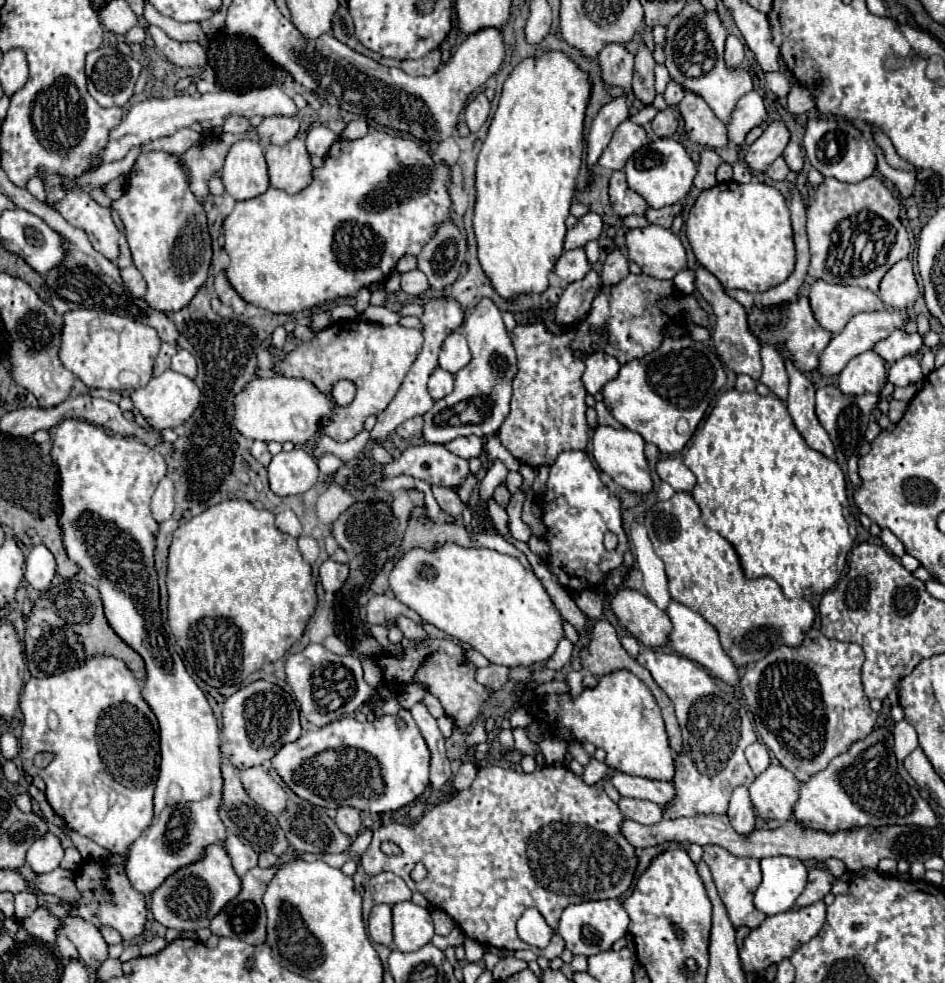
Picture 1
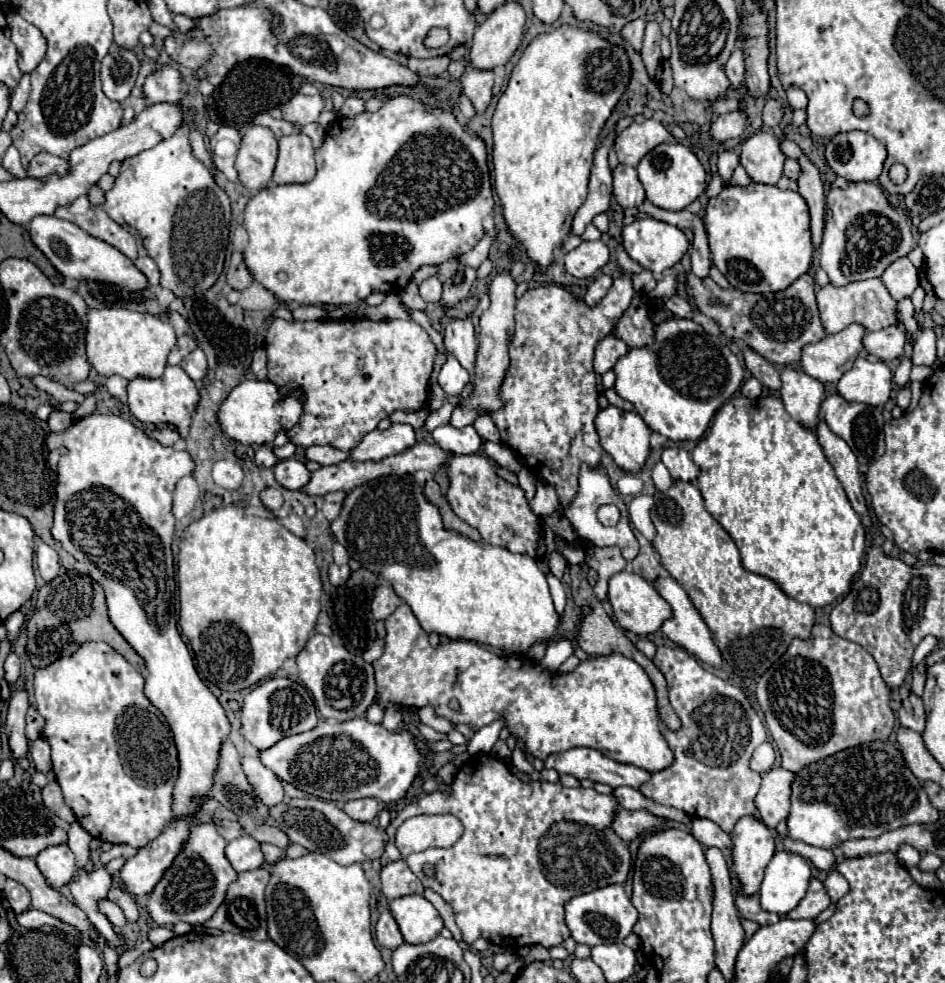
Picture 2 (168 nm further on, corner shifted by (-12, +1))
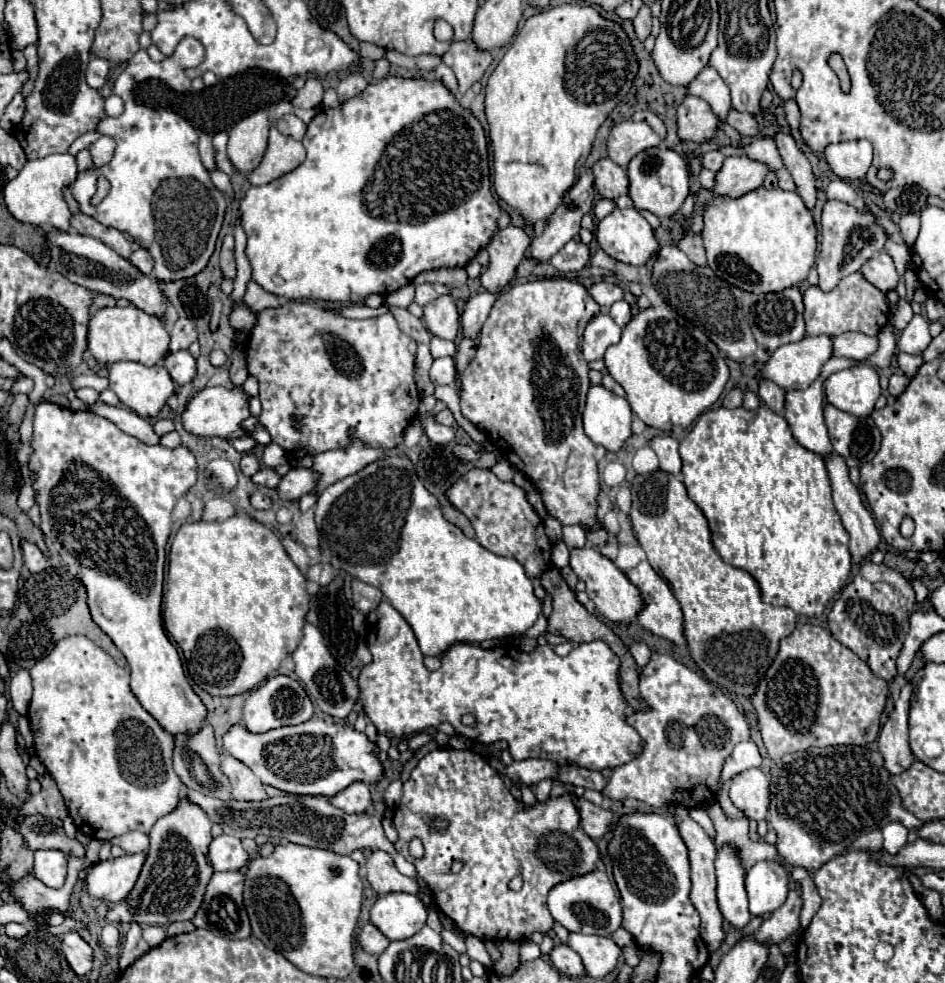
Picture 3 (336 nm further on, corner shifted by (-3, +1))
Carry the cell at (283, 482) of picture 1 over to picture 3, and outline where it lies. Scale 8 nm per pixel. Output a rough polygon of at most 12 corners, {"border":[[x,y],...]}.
{"border":[[273,469],[257,471],[251,481],[269,489],[279,485]]}

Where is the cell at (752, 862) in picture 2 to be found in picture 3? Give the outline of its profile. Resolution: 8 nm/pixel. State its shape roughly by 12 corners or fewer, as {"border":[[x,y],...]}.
{"border":[[731,845],[719,849],[717,901],[731,927],[743,929],[745,871]]}

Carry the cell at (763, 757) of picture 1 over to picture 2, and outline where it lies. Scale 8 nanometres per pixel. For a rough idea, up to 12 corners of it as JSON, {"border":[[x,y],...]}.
{"border":[[766,741],[752,753],[750,767],[766,773],[774,765],[774,749]]}

